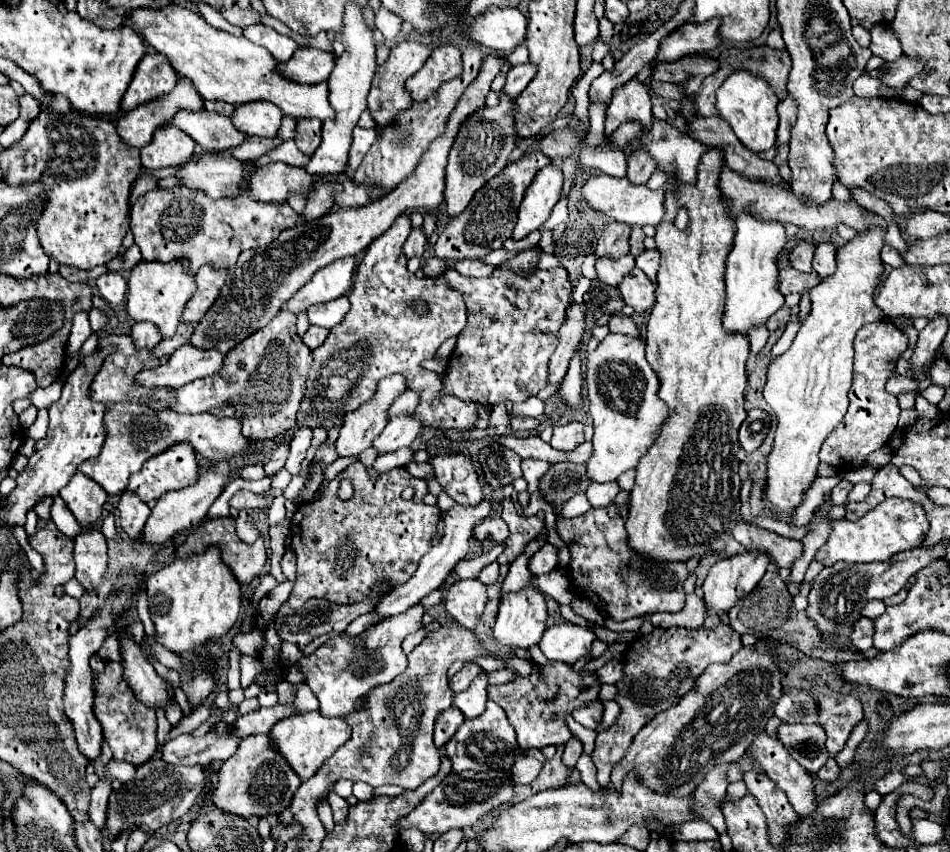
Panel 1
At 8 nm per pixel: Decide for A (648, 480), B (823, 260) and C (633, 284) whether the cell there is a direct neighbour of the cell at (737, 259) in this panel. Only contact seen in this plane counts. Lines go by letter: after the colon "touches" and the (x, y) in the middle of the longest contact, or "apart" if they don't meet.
A: touches (725, 285)
B: apart
C: apart

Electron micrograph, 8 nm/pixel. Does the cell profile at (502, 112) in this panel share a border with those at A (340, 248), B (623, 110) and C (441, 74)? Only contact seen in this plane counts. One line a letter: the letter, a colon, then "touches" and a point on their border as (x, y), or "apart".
A: touches (451, 148)
B: apart
C: apart

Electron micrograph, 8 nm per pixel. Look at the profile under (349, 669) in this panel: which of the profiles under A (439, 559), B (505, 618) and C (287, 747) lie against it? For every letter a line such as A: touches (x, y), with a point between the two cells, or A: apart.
A: touches (401, 612)
B: apart
C: touches (329, 716)

